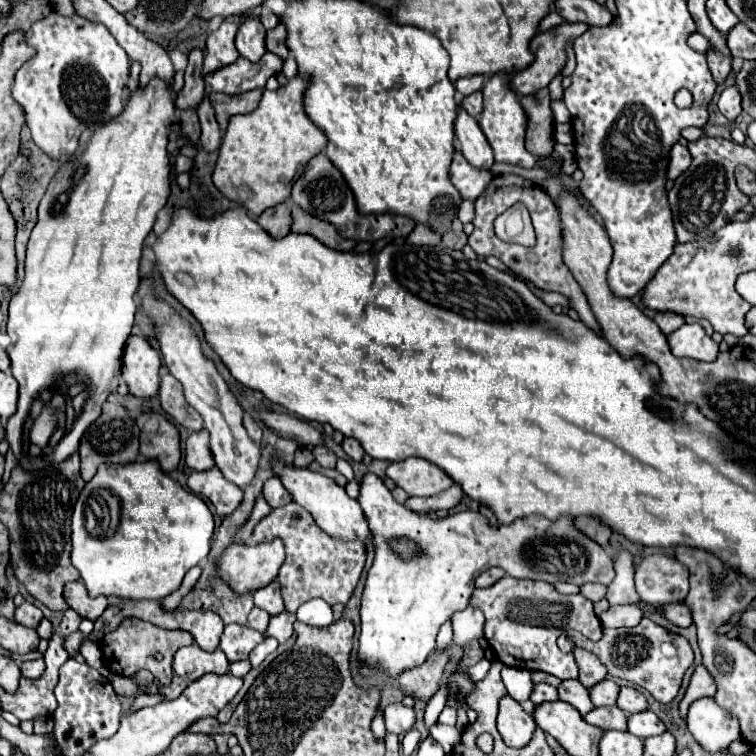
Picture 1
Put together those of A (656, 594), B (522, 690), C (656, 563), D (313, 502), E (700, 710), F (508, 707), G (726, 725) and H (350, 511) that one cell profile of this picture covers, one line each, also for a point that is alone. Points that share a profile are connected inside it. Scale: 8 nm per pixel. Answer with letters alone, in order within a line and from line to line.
A C
B
D H
E G
F

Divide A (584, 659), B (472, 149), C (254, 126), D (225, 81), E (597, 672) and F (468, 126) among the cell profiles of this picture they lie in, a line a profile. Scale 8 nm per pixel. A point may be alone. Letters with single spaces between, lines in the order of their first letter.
A E
B F
C
D

